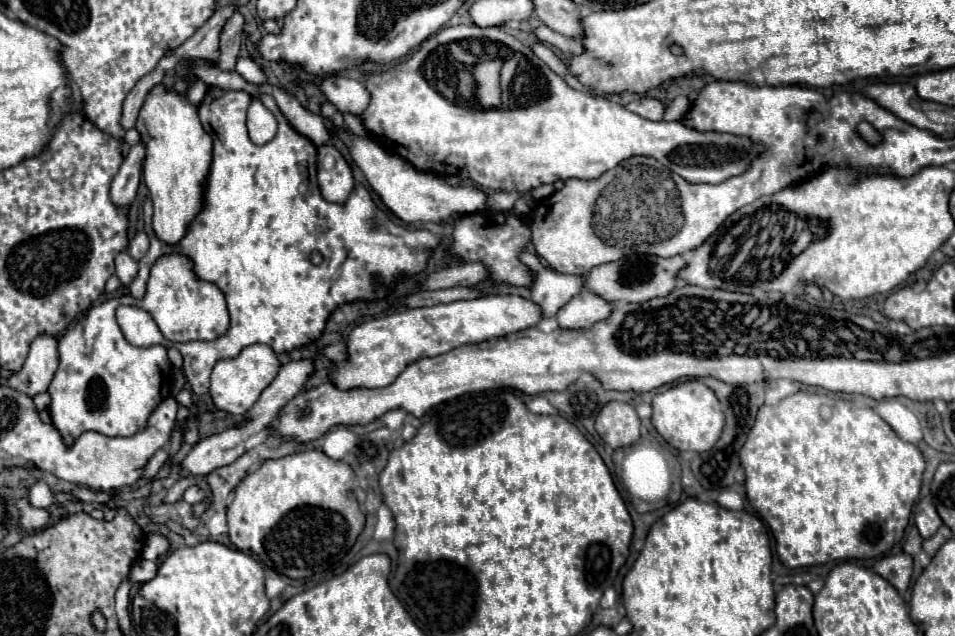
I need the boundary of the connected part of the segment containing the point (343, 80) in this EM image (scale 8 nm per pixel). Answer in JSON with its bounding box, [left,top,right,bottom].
[321,75,371,117]

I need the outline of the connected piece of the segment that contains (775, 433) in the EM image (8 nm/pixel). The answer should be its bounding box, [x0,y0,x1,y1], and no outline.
[739,391,925,569]

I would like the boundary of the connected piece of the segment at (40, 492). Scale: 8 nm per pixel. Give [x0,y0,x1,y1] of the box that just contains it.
[29,480,53,509]

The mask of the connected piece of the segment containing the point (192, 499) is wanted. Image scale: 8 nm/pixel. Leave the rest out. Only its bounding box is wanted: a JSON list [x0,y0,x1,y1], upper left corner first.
[183,485,205,505]

